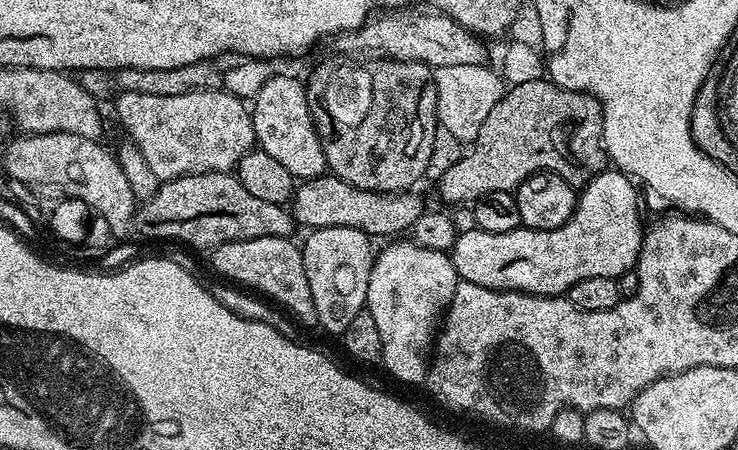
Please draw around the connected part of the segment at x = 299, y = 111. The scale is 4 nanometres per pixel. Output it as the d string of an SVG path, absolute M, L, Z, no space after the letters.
M277 74L269 78L250 104L250 115L259 151L270 154L284 169L300 182L325 175L328 163L322 142L310 114L305 85L292 76Z

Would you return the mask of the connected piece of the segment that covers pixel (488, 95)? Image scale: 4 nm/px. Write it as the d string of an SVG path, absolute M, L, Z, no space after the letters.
M487 63L474 66L442 66L435 69L436 118L439 127L450 130L461 142L471 142L482 130L486 114L498 106L506 91L506 81L499 71L488 68Z

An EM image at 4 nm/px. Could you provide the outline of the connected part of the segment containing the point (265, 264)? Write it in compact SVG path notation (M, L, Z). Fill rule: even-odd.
M283 236L282 238L246 238L242 242L226 242L211 249L212 268L218 275L233 280L233 285L243 286L267 298L273 305L283 309L289 317L299 321L301 325L304 323L312 326L316 324L314 298L310 295L310 282L306 282L306 266L301 245L297 241L295 244L294 241L295 239Z

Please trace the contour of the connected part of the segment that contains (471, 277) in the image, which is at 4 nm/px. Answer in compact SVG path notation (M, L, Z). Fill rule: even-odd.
M619 170L611 171L600 171L579 189L574 214L565 224L554 230L534 230L521 226L506 234L490 234L473 226L468 231L461 231L450 253L457 277L502 292L529 292L531 296L564 296L568 288L574 286L574 282L582 282L582 278L620 277L623 272L635 269L642 243L640 204L636 201L637 185L625 173Z

